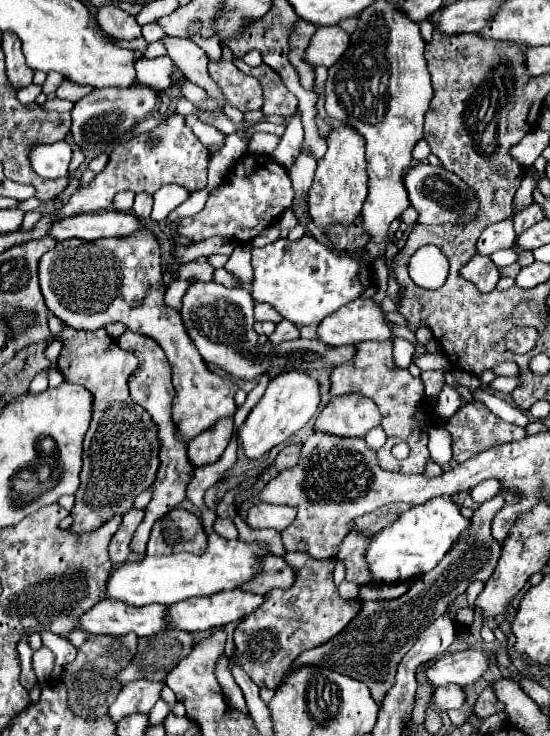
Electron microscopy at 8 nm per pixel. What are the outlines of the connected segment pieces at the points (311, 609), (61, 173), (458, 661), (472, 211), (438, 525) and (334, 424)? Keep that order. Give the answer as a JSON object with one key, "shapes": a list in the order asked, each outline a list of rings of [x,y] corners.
{"shapes":[[[[286,553],[284,559],[296,567],[296,583],[288,589],[276,589],[264,595],[264,603],[234,631],[238,665],[252,677],[258,687],[278,689],[294,659],[316,645],[338,635],[360,611],[360,601],[346,601],[336,593],[334,559],[312,559],[306,553]]],[[[54,141],[54,143],[32,143],[30,145],[30,165],[32,169],[44,179],[60,179],[68,177],[70,165],[70,145],[68,141]]],[[[468,649],[468,651],[440,657],[434,665],[426,669],[426,677],[434,689],[442,685],[450,685],[450,683],[458,687],[466,687],[476,683],[486,669],[488,669],[486,651]]],[[[418,163],[408,167],[404,175],[404,187],[408,191],[410,205],[420,213],[420,223],[440,225],[440,223],[468,223],[476,217],[478,199],[474,191],[462,181],[456,179],[448,169],[434,167],[430,163]]],[[[434,497],[424,505],[410,507],[404,515],[400,515],[400,519],[370,535],[364,555],[368,571],[372,573],[372,583],[402,583],[422,577],[440,563],[440,559],[456,543],[458,535],[468,527],[470,521],[460,515],[460,507],[450,501],[450,497]]],[[[364,395],[334,397],[316,419],[316,431],[328,431],[340,437],[364,437],[372,427],[380,425],[376,403]]]]}

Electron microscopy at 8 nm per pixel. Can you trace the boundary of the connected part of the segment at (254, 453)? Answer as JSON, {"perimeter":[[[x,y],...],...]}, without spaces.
{"perimeter":[[[290,370],[276,375],[262,399],[256,403],[248,419],[238,431],[238,437],[242,441],[242,447],[250,459],[262,457],[266,451],[276,447],[278,443],[286,441],[292,433],[302,429],[318,411],[320,405],[320,385],[310,375],[299,373],[298,370]]]}

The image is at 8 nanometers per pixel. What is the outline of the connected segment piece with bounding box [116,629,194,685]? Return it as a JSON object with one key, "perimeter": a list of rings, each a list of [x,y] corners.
{"perimeter":[[[164,629],[158,635],[140,639],[140,649],[134,661],[122,669],[116,679],[126,685],[136,679],[164,681],[176,663],[192,653],[194,637],[188,631]]]}

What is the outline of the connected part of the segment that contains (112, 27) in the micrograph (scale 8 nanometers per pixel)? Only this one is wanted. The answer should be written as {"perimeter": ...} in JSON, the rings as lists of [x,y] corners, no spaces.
{"perimeter":[[[100,7],[98,23],[114,39],[132,41],[132,39],[142,37],[142,29],[136,23],[136,19],[118,7]]]}

